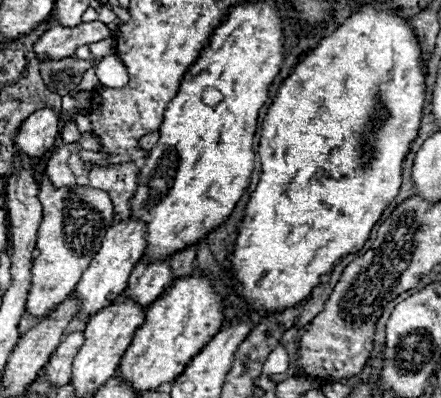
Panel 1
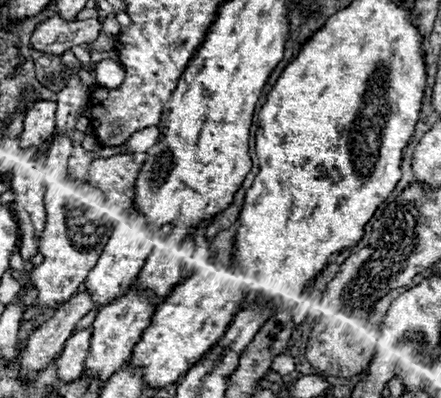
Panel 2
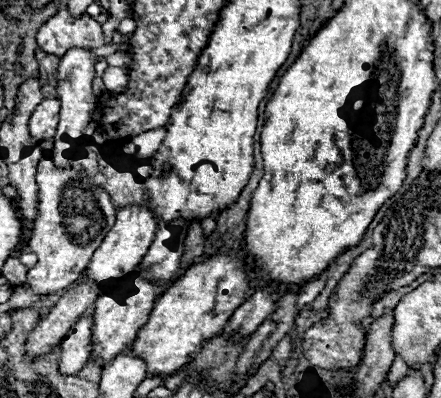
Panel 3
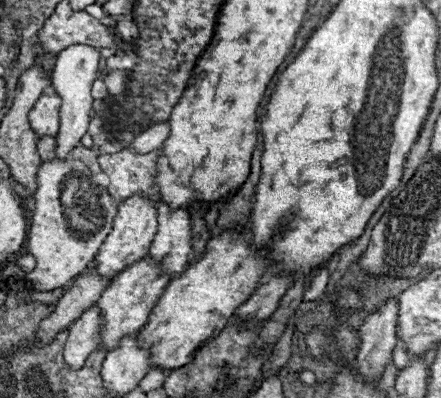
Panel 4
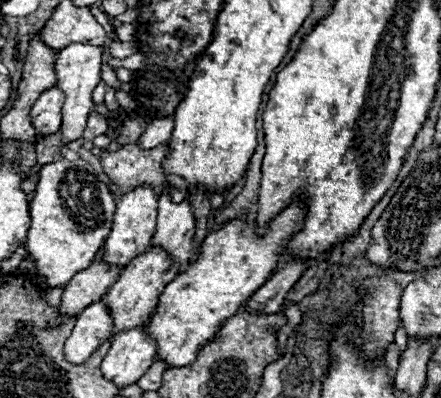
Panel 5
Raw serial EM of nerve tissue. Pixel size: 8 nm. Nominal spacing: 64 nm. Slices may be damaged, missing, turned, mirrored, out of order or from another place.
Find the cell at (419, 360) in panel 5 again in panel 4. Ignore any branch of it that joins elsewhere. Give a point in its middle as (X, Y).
(412, 383)

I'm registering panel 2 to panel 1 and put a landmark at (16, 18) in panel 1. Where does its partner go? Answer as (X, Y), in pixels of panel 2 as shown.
(12, 16)

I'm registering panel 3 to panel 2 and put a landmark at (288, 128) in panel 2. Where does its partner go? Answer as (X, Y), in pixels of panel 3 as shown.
(292, 130)

